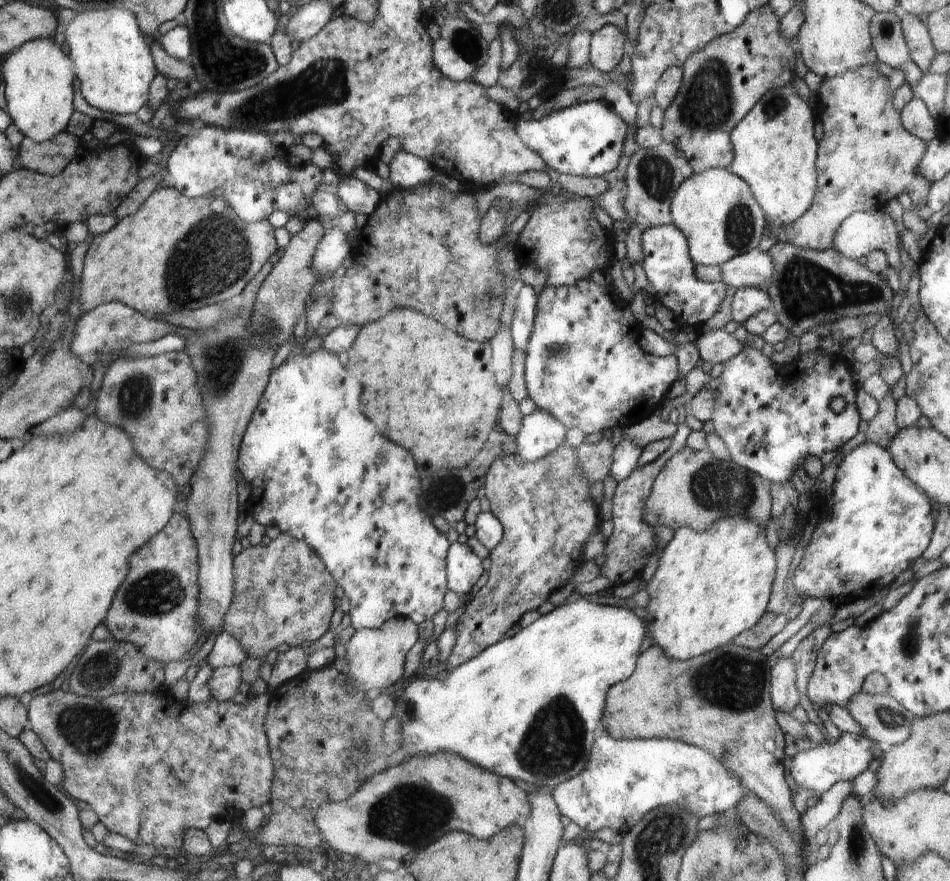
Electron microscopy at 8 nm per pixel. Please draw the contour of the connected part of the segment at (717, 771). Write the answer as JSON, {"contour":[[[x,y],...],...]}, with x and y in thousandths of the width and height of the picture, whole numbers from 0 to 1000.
{"contour":[[[634,833],[627,838],[627,847],[622,849],[621,863],[617,871],[611,875],[609,880],[603,881],[594,889],[589,889],[587,893],[583,893],[580,897],[582,907],[585,908],[585,913],[588,915],[589,921],[594,923],[596,928],[606,933],[611,940],[613,940],[619,947],[624,947],[627,942],[633,940],[644,940],[648,944],[653,944],[658,948],[678,925],[684,924],[685,919],[701,914],[717,913],[724,916],[737,931],[743,925],[758,925],[773,919],[777,909],[785,902],[786,897],[782,893],[780,888],[775,883],[774,877],[766,876],[749,856],[745,856],[743,851],[739,849],[731,849],[731,847],[724,847],[724,844],[718,844],[718,842],[707,842],[707,840],[646,840],[642,838],[640,833]]]}

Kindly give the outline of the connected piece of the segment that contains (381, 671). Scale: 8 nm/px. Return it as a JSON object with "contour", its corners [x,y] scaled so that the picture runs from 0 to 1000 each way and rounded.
{"contour":[[[432,700],[408,703],[402,712],[395,714],[377,714],[363,732],[366,781],[386,785],[392,781],[406,782],[421,774],[425,767],[427,742],[438,729],[440,729],[440,715],[437,705]]]}

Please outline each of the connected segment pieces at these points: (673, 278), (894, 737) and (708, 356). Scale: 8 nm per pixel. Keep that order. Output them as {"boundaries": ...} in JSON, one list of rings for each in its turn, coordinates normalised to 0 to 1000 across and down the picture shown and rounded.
{"boundaries":[[[[695,255],[677,260],[678,305],[687,325],[691,342],[704,350],[712,361],[718,363],[720,370],[733,371],[754,356],[758,350],[758,341],[764,336],[764,325],[757,321],[742,320],[733,313],[733,300],[727,294],[726,278],[723,269],[707,255]]],[[[905,784],[893,795],[891,804],[897,815],[905,823],[906,831],[917,841],[921,841],[929,849],[941,848],[951,843],[959,835],[959,822],[963,813],[956,808],[937,787],[919,789]]],[[[748,373],[743,378],[736,377],[731,390],[738,409],[749,414],[766,411],[782,396],[781,390],[773,384],[773,380],[764,378],[762,373]]]]}

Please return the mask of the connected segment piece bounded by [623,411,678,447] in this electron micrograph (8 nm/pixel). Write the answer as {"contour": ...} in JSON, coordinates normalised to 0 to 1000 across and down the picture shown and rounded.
{"contour":[[[687,468],[681,476],[661,485],[657,498],[666,499],[674,506],[680,506],[696,497],[707,497],[712,493],[714,481],[695,474],[695,468]]]}

